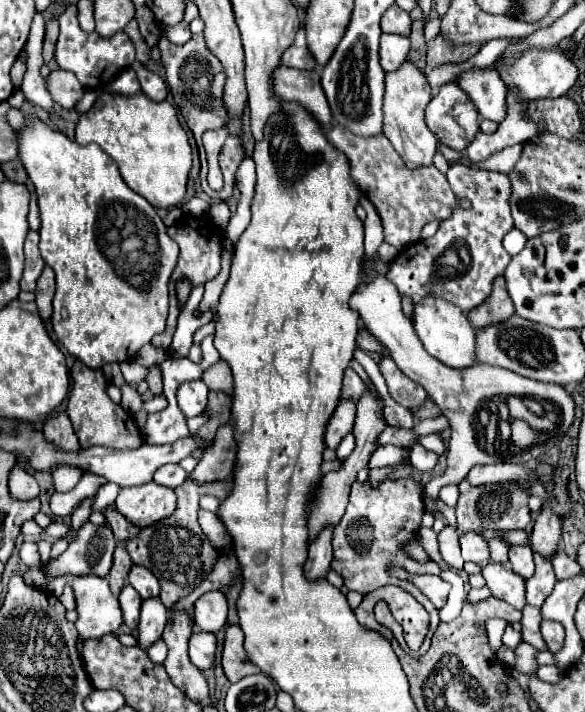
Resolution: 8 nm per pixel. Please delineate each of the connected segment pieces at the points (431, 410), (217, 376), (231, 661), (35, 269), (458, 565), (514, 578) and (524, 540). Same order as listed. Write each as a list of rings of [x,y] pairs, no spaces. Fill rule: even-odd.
[[[427,399],[427,403],[425,403],[421,409],[417,409],[413,415],[415,415],[417,419],[427,419],[427,417],[437,417],[437,415],[441,415],[441,411],[437,409],[437,405],[435,405],[431,399]]]
[[[217,361],[213,367],[209,367],[203,375],[203,381],[211,391],[223,391],[231,397],[233,377],[231,377],[231,367],[225,361]]]
[[[231,625],[225,631],[225,643],[223,643],[223,671],[231,683],[261,671],[255,663],[247,661],[247,659],[249,657],[243,647],[243,631],[241,631],[241,627]]]
[[[29,229],[25,239],[25,269],[21,277],[21,291],[35,291],[35,283],[45,267],[45,261],[37,249],[37,243],[39,243],[39,233]]]
[[[445,527],[439,533],[439,547],[441,547],[441,555],[443,559],[455,567],[455,569],[463,569],[463,557],[461,557],[461,549],[459,549],[459,535],[453,527]]]
[[[489,563],[483,569],[483,577],[493,597],[513,605],[519,611],[525,607],[525,579],[523,577],[519,577],[517,573],[513,573],[511,569],[499,563]]]
[[[509,531],[507,535],[505,535],[505,539],[507,539],[507,543],[509,545],[529,545],[529,533],[527,531]]]

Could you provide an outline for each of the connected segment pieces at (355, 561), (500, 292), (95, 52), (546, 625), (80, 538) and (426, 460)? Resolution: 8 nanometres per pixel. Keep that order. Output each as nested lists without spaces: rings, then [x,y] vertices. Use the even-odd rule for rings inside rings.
[[[407,477],[407,479],[389,479],[389,481],[383,481],[383,485],[379,485],[379,489],[371,487],[371,483],[359,483],[355,481],[353,487],[351,487],[351,499],[349,499],[349,505],[347,505],[347,511],[345,515],[341,517],[341,521],[337,523],[337,527],[333,529],[333,561],[331,561],[331,569],[337,571],[347,589],[349,591],[357,591],[361,595],[367,595],[383,585],[397,585],[401,587],[403,591],[409,591],[429,613],[429,633],[427,633],[427,639],[423,641],[421,649],[419,651],[411,651],[405,641],[403,641],[403,635],[401,635],[401,627],[397,625],[397,621],[391,617],[389,613],[389,607],[385,601],[377,601],[375,605],[375,619],[379,625],[391,629],[393,637],[399,641],[399,645],[403,647],[405,653],[409,653],[411,657],[423,657],[423,653],[427,653],[429,649],[429,641],[431,641],[431,635],[435,633],[437,625],[439,625],[439,611],[431,605],[431,601],[417,589],[413,587],[411,583],[407,581],[397,581],[397,579],[391,579],[385,571],[385,567],[389,563],[395,563],[406,569],[410,574],[431,574],[439,575],[441,569],[435,561],[427,561],[427,563],[419,563],[415,561],[413,557],[407,557],[407,553],[403,551],[403,547],[407,545],[407,541],[415,539],[417,537],[417,531],[421,527],[421,517],[425,513],[425,507],[423,507],[423,489],[421,485]]]
[[[499,277],[493,283],[493,291],[491,291],[489,299],[469,313],[469,321],[475,329],[485,329],[487,325],[497,325],[511,315],[515,315],[515,309],[511,305],[509,295],[507,295],[505,279]]]
[[[71,5],[59,17],[61,31],[59,31],[59,39],[57,39],[55,59],[63,69],[73,71],[85,89],[105,89],[123,69],[133,65],[133,61],[135,61],[135,45],[129,39],[129,35],[123,33],[123,31],[115,33],[113,37],[107,37],[107,39],[99,37],[99,35],[85,33],[79,27],[79,21],[77,21],[75,15],[77,15],[77,7]]]
[[[543,621],[541,623],[541,633],[543,633],[543,639],[547,643],[547,651],[557,653],[563,647],[565,629],[563,629],[561,623],[557,623],[557,621]]]
[[[87,521],[83,529],[75,531],[67,551],[59,559],[55,559],[49,567],[43,567],[43,571],[53,577],[63,573],[69,573],[73,577],[77,575],[105,577],[113,563],[115,545],[117,545],[115,535],[107,523],[93,525],[91,521]]]
[[[413,443],[409,447],[409,457],[411,457],[411,465],[419,471],[431,471],[431,461],[439,459],[433,451],[427,451],[421,443]]]

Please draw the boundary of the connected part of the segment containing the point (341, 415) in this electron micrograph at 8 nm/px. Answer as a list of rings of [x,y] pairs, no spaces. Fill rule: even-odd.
[[[341,401],[331,415],[331,421],[327,423],[327,433],[325,433],[325,447],[337,449],[341,439],[353,429],[355,421],[355,403],[353,401]]]

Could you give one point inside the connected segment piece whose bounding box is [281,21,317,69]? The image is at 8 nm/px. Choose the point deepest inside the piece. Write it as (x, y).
(298, 56)

